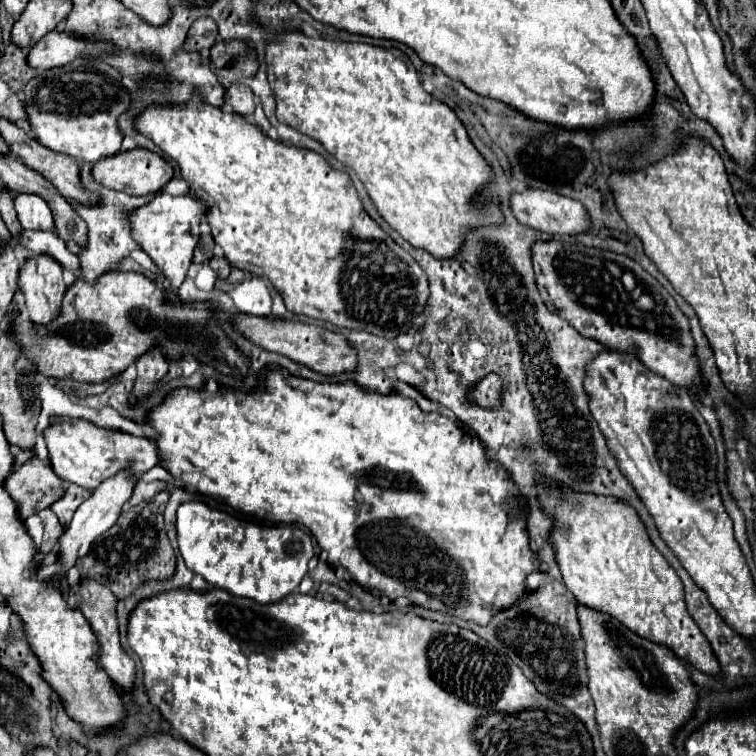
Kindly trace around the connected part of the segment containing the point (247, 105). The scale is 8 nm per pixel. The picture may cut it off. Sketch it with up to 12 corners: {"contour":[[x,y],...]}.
{"contour":[[245,84],[225,90],[225,104],[241,116],[251,116],[255,96]]}

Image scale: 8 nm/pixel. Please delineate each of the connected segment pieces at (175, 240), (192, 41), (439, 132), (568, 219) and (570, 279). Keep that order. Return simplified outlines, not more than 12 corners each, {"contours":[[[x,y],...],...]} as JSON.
{"contours":[[[159,192],[131,210],[133,240],[169,282],[187,276],[205,206]],[[199,18],[187,32],[185,52],[217,42],[217,24]],[[281,30],[277,120],[411,246],[455,256],[493,176],[399,48]],[[551,190],[509,196],[519,224],[547,234],[589,228],[581,202]],[[537,242],[545,304],[703,390],[685,314],[625,254]]]}

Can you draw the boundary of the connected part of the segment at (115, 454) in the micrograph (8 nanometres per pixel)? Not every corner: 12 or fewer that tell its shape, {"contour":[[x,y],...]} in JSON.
{"contour":[[85,418],[43,430],[53,472],[89,490],[157,464],[147,438]]}

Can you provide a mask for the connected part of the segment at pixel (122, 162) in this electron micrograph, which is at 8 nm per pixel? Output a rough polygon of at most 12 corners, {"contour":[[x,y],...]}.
{"contour":[[145,148],[95,162],[105,188],[129,196],[159,192],[173,168]]}

